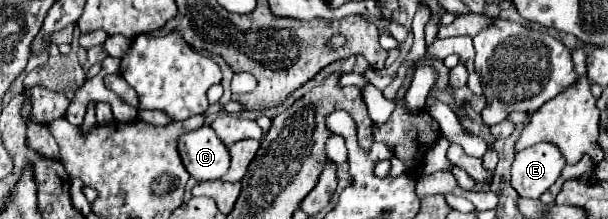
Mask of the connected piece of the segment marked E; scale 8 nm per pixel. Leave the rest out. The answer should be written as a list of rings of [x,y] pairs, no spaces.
[[[537,143],[515,155],[511,167],[511,185],[521,197],[539,199],[561,175],[565,159],[551,143]]]

